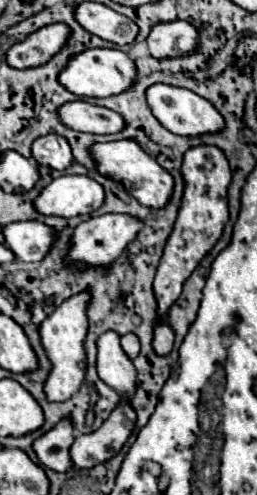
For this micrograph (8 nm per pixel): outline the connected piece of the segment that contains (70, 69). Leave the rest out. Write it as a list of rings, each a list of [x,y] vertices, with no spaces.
[[[90,48],[80,54],[70,56],[64,70],[58,74],[58,82],[70,90],[76,96],[94,96],[94,98],[106,98],[112,94],[120,94],[130,86],[134,80],[134,60],[122,50],[110,50],[110,48]]]

